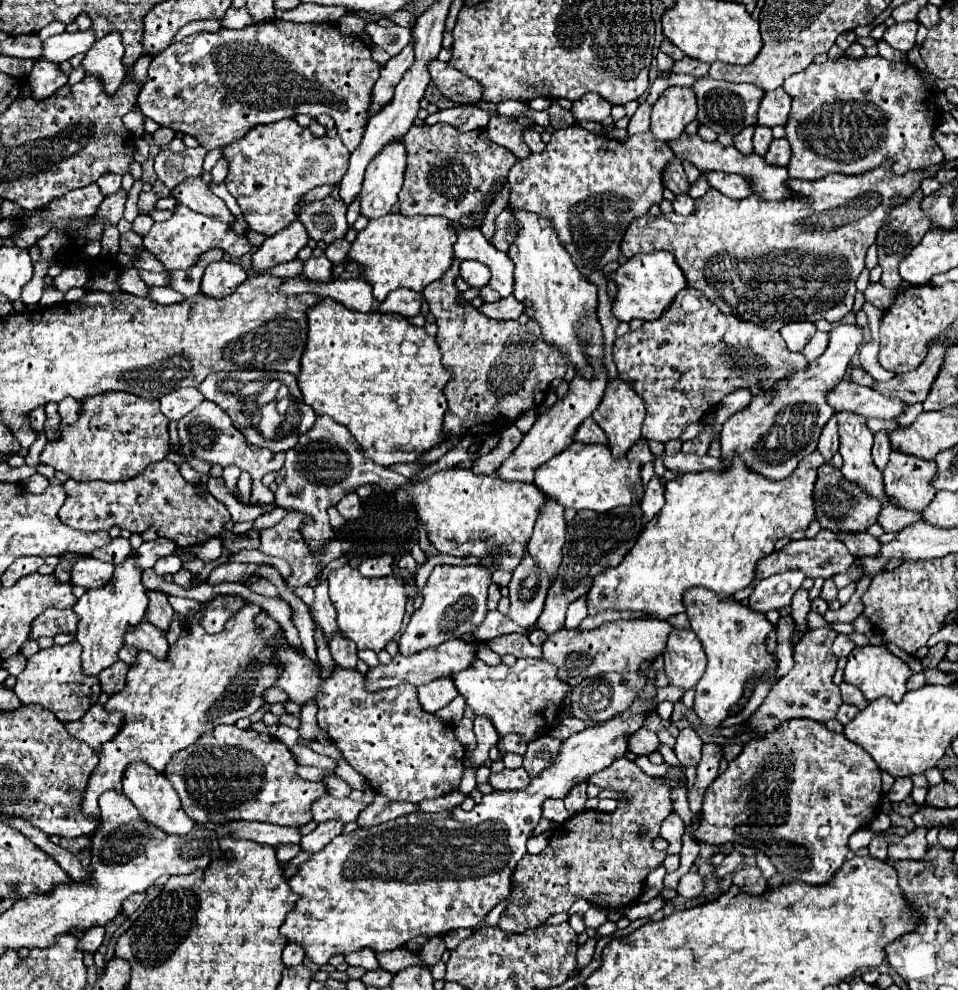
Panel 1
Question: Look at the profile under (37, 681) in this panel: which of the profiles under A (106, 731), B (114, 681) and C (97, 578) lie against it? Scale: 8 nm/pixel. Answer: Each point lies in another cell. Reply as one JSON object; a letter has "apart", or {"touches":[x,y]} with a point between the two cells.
{"A":{"touches":[83,713]},"B":{"touches":[100,683]},"C":"apart"}

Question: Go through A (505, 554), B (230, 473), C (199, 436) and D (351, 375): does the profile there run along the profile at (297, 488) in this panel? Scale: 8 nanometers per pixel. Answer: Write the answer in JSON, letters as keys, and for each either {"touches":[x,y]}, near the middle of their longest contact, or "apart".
{"A":{"touches":[402,488]},"B":"apart","C":{"touches":[284,461]},"D":{"touches":[353,438]}}

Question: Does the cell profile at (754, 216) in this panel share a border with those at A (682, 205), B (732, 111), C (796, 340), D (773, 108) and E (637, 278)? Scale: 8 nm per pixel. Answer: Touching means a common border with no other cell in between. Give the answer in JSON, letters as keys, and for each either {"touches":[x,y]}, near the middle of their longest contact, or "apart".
{"A":{"touches":[686,214]},"B":"apart","C":{"touches":[796,321]},"D":"apart","E":{"touches":[671,254]}}

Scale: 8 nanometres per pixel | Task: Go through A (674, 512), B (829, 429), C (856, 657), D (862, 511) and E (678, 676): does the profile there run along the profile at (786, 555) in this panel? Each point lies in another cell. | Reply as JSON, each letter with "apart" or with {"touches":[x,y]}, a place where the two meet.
{"A":{"touches":[756,564]},"B":"apart","C":"apart","D":{"touches":[829,530]},"E":"apart"}

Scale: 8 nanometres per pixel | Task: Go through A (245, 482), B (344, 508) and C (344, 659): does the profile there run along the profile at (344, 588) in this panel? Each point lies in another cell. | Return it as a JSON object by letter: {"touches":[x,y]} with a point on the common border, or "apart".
{"A":"apart","B":"apart","C":{"touches":[350,639]}}

